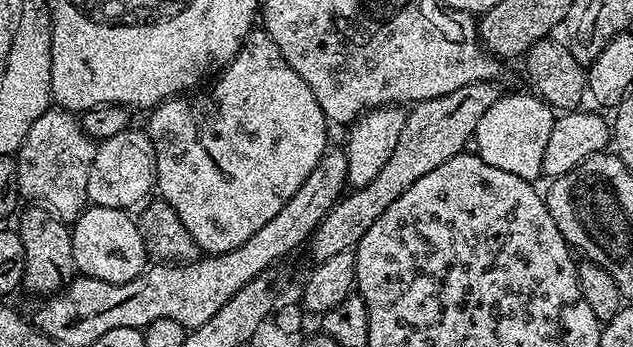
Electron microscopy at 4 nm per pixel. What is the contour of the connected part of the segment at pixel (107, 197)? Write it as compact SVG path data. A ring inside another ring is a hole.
M126 130L114 134L95 149L93 166L89 166L88 201L94 206L106 208L138 209L152 199L157 188L156 174L155 143L148 138L146 131Z

